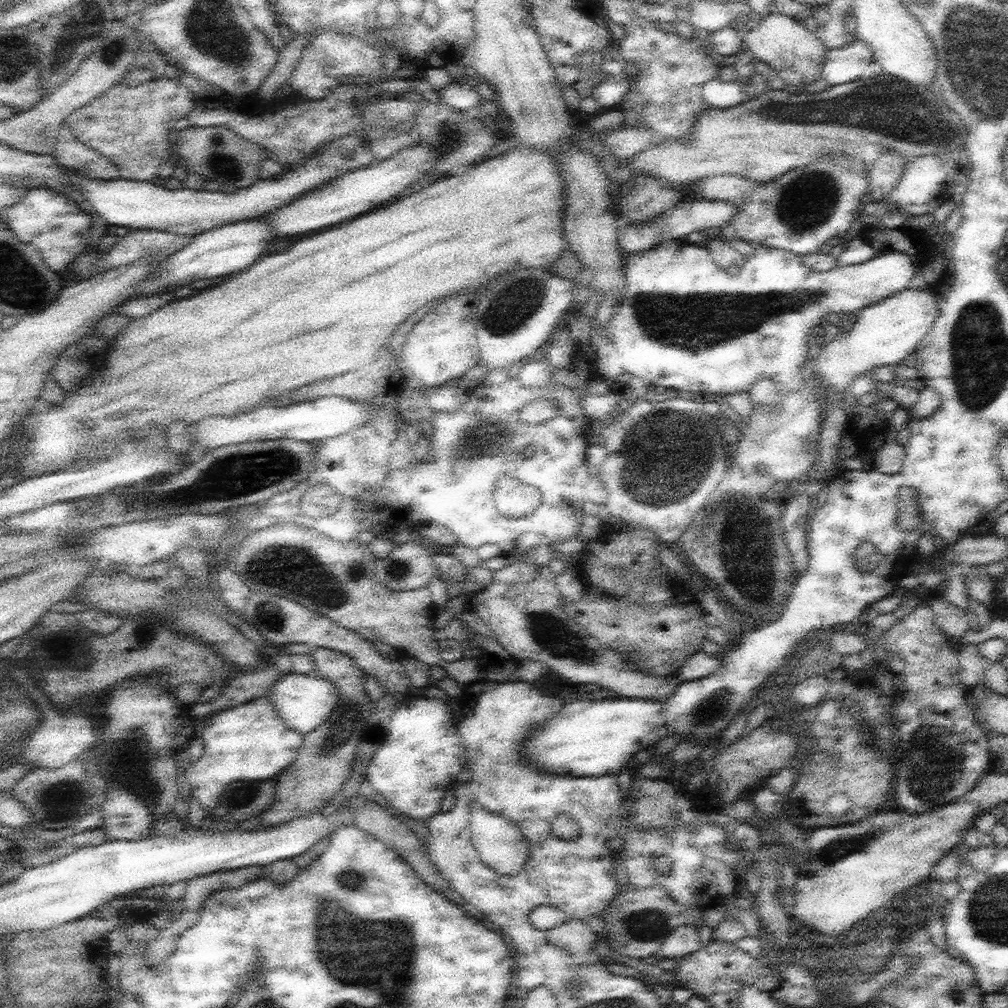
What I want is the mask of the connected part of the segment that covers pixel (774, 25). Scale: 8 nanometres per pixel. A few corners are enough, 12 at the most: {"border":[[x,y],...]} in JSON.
{"border":[[778,10],[745,32],[745,48],[790,86],[819,80],[828,48]]}

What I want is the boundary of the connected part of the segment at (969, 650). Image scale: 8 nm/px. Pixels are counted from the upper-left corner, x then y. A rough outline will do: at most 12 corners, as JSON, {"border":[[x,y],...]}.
{"border":[[978,644],[959,648],[959,675],[969,692],[991,665]]}

